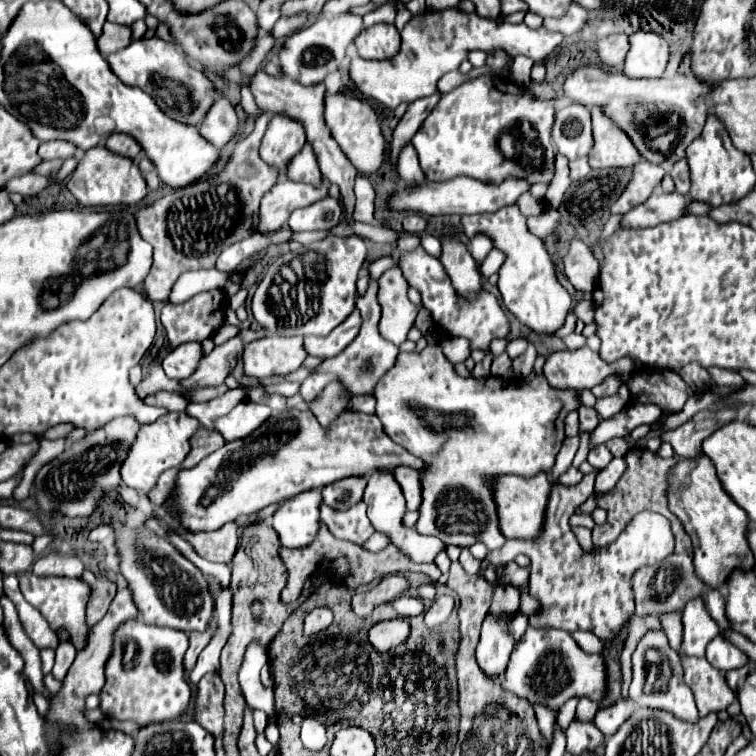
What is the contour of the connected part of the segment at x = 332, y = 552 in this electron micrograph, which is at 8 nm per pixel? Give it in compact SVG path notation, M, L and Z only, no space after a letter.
M321 524L313 544L307 544L305 548L285 548L281 546L281 562L285 564L287 572L289 572L289 584L287 588L281 592L281 598L285 602L293 602L301 590L303 590L303 582L307 576L313 576L317 572L333 572L333 576L337 576L337 582L355 588L361 584L371 584L375 578L381 578L385 574L399 574L399 572L425 572L433 582L435 582L435 564L413 564L409 558L405 558L393 544L389 544L385 550L371 554L365 552L361 546L357 544L349 544L349 542L341 542L335 540L329 530L325 528L325 524Z

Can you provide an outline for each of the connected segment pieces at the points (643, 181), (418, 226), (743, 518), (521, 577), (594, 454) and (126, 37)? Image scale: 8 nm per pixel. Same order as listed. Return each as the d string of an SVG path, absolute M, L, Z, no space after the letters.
M641 160L635 166L633 180L627 184L629 188L625 188L619 200L611 206L611 214L625 214L637 204L643 204L653 194L653 190L661 184L665 174L667 170L661 168L659 164L649 164L647 160Z
M411 214L403 220L403 228L407 232L421 232L421 230L425 230L425 218L417 216L417 214Z
M701 454L697 460L697 478L691 478L687 484L677 488L677 496L681 500L681 510L689 516L683 522L685 530L693 540L693 560L695 572L705 582L707 588L721 588L729 576L729 572L737 566L753 568L753 554L747 544L747 514L725 494L721 482L717 482L715 468L711 460Z
M509 562L505 566L505 574L503 574L503 580L505 582L511 582L511 584L517 584L517 586L526 585L529 579L530 567L517 566L515 562Z
M605 444L593 448L593 450L589 452L589 456L587 456L587 462L589 462L595 470L603 470L611 460L613 460L613 454L605 448Z
M105 22L103 26L103 34L97 40L99 52L101 56L107 56L109 52L117 52L121 48L125 48L131 42L131 28L127 26L119 26L119 24Z

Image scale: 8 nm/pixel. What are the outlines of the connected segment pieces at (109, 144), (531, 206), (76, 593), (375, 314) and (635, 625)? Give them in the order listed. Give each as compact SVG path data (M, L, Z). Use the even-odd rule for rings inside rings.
M114 133L107 138L106 147L115 154L135 158L141 151L137 141L127 134Z
M525 192L523 196L519 196L519 200L515 202L521 210L523 216L537 216L539 212L543 212L543 204L539 200L535 200L529 192Z
M23 572L19 578L21 592L25 600L41 612L41 616L49 622L53 632L57 630L67 630L69 632L70 642L77 650L85 647L87 638L89 638L89 626L85 620L85 610L87 602L91 596L89 584L85 584L79 578L63 578L63 576L35 576L33 572Z
M371 280L369 282L369 288L365 294L361 294L357 298L357 308L361 310L361 316L363 316L363 324L361 324L361 332L359 336L353 340L353 344L349 344L341 354L337 354L335 358L327 358L323 360L323 364L315 370L313 376L309 376L303 384L301 384L301 396L303 400L309 404L331 380L339 380L343 382L351 394L371 394L375 384L381 380L381 376L395 364L395 358L399 354L397 346L395 344L389 344L387 340L381 338L379 330L377 330L377 324L379 324L379 316L381 316L381 306L377 304L377 280ZM363 364L371 364L371 370L365 372Z
M633 614L631 616L631 620L629 621L629 624L627 625L627 639L624 644L623 650L621 652L620 656L620 662L621 662L621 671L622 671L622 695L627 698L629 696L629 686L632 680L632 654L640 641L640 639L646 634L645 630L641 632L641 626L643 624L647 624L649 622L649 618L653 618L655 622L657 622L657 626L659 626L659 630L662 630L661 623L658 619L655 617L644 617L641 618L637 616L636 614Z

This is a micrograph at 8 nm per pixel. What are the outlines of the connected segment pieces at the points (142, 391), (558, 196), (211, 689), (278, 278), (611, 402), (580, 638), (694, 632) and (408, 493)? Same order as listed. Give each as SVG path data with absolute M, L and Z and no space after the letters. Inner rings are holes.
M155 356L151 366L149 366L149 376L143 378L139 386L135 386L135 392L141 400L145 400L147 396L157 394L157 392L175 392L175 394L179 394L179 382L165 376L165 372L161 368L161 358Z
M559 153L555 157L555 176L545 194L546 203L558 210L570 185L568 160Z
M205 674L200 681L197 684L193 720L215 736L215 742L219 748L223 738L224 684L219 674Z
M327 236L319 242L281 254L259 282L251 310L255 320L275 336L327 336L353 310L357 272L365 262L365 242L359 236Z
M623 384L617 394L607 396L607 398L599 398L597 404L595 404L595 410L599 412L601 418L607 420L607 418L611 418L613 414L617 414L621 408L625 408L629 402L631 402L631 392L629 392L629 386Z
M575 632L573 638L581 646L581 650L585 650L587 654L601 654L605 648L605 642L601 638L593 636L591 632Z
M701 598L687 604L683 612L683 642L679 656L705 656L705 646L719 634L717 624L711 620Z
M397 468L393 472L393 476L397 478L403 494L405 494L405 500L407 500L407 510L411 512L417 512L419 506L421 506L421 474L413 468Z

